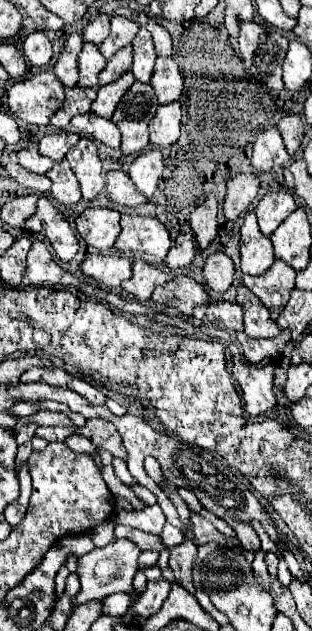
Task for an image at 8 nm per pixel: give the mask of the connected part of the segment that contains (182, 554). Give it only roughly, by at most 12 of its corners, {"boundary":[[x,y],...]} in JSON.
{"boundary":[[188,541],[170,549],[176,583],[194,593],[192,567],[198,545]]}

